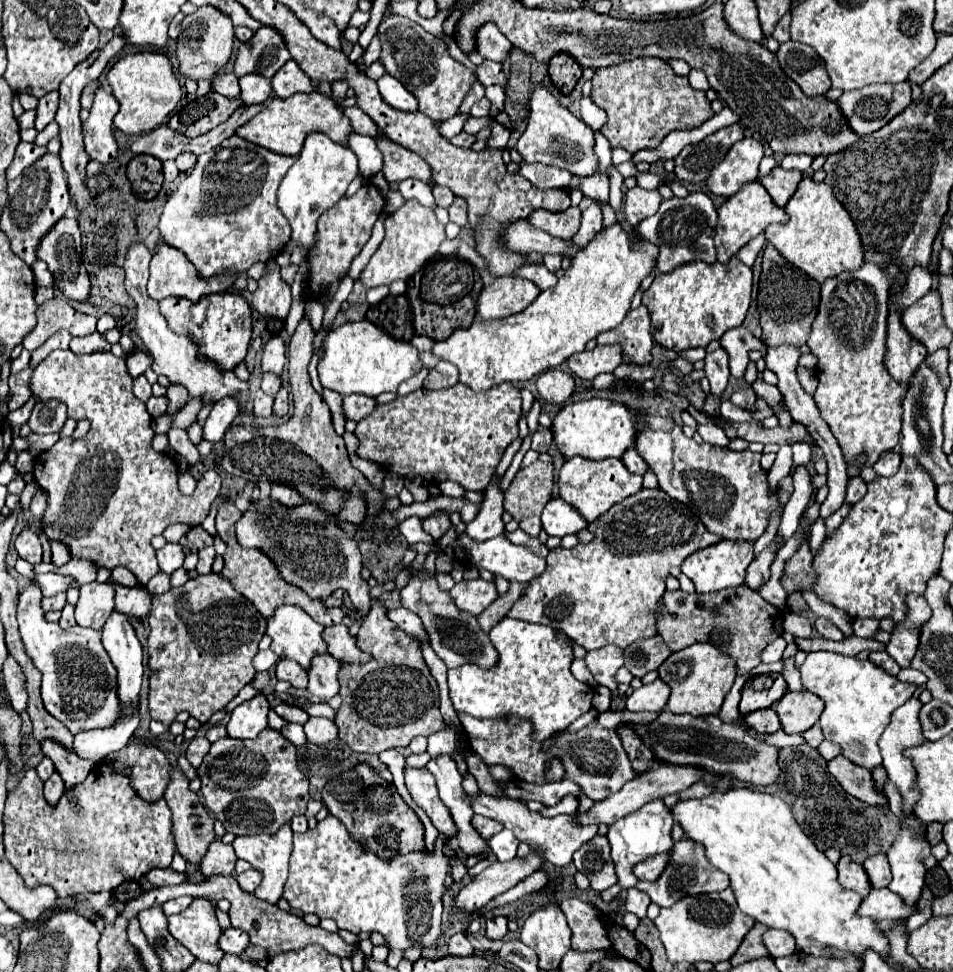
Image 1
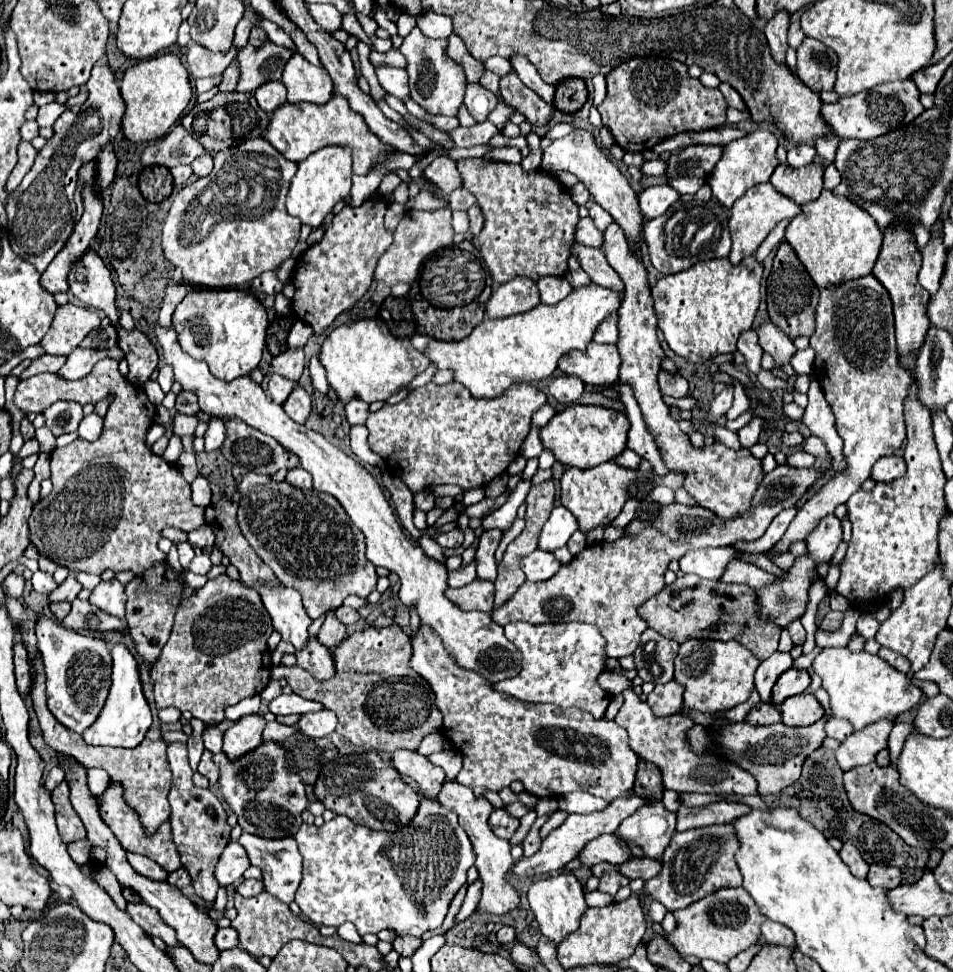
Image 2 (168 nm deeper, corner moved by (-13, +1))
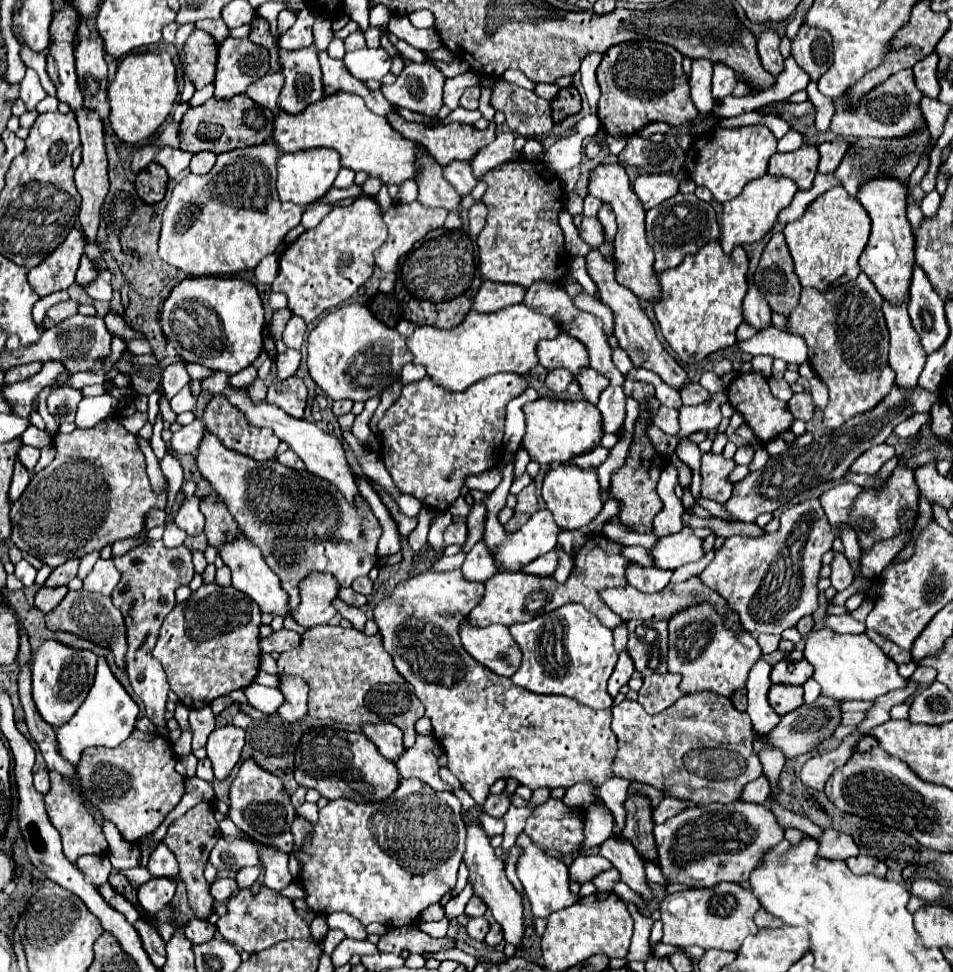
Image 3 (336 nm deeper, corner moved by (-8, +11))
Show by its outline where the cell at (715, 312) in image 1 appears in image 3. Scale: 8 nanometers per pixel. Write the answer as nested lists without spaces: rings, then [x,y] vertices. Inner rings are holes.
[[[710,242],[700,248],[700,254],[688,254],[682,264],[672,270],[664,270],[658,274],[660,296],[652,302],[656,320],[660,324],[660,332],[670,344],[670,348],[678,354],[682,362],[700,362],[708,354],[728,348],[736,342],[736,328],[744,322],[742,300],[748,292],[748,254],[744,248],[736,248],[730,256],[726,256],[718,242]]]

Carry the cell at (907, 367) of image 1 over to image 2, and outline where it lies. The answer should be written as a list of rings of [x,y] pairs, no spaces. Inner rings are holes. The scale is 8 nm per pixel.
[[[901,226],[897,230],[883,230],[881,252],[879,252],[879,258],[877,258],[871,274],[875,278],[879,278],[879,282],[885,286],[885,290],[891,296],[899,354],[919,350],[925,340],[925,334],[929,330],[929,318],[927,318],[929,292],[917,280],[919,268],[921,268],[921,254],[915,244],[915,236],[909,230],[901,230]]]

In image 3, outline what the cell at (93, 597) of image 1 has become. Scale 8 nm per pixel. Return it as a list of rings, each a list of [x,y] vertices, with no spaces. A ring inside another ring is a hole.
[[[100,558],[94,564],[94,570],[84,578],[84,590],[100,592],[104,596],[112,596],[118,582],[120,582],[120,574],[118,574],[112,558],[110,560]]]

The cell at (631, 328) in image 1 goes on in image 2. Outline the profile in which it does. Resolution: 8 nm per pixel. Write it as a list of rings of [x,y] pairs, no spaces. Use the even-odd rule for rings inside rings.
[[[611,224],[605,230],[605,242],[601,248],[607,256],[607,262],[611,268],[621,276],[625,284],[625,298],[619,308],[619,342],[617,350],[621,354],[621,368],[619,368],[619,380],[629,384],[635,392],[635,398],[641,406],[643,418],[647,422],[649,432],[653,434],[657,446],[661,446],[661,456],[665,466],[671,472],[683,472],[685,474],[685,490],[689,496],[693,496],[699,506],[715,512],[719,518],[735,518],[741,512],[745,512],[751,504],[751,498],[763,480],[761,460],[753,458],[749,450],[731,450],[725,448],[721,442],[715,442],[713,446],[705,446],[701,450],[693,448],[689,442],[689,436],[679,428],[679,424],[671,418],[667,404],[661,398],[657,374],[659,374],[659,362],[665,356],[663,348],[657,338],[657,318],[653,314],[653,298],[649,292],[647,282],[647,270],[645,266],[631,254],[627,240],[617,224]]]

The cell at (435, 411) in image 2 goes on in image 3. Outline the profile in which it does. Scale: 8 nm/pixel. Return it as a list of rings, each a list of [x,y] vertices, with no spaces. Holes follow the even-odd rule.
[[[520,374],[488,376],[484,380],[478,380],[464,392],[452,392],[438,384],[432,384],[430,376],[406,384],[400,398],[386,410],[384,418],[378,422],[378,432],[384,440],[382,456],[398,490],[416,496],[428,508],[436,508],[440,512],[446,510],[460,496],[460,488],[464,486],[466,476],[492,470],[502,462],[506,404],[520,396],[528,386],[530,384]]]

